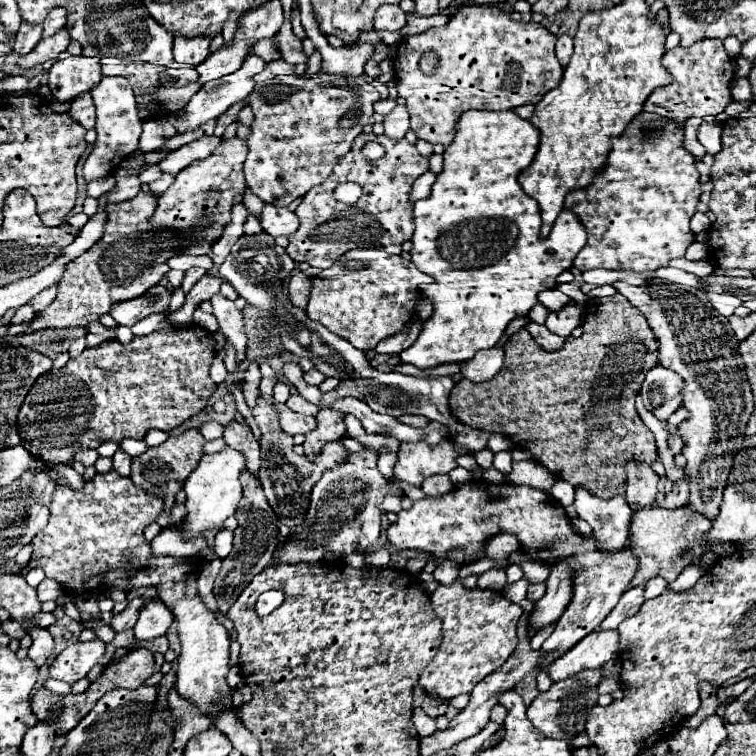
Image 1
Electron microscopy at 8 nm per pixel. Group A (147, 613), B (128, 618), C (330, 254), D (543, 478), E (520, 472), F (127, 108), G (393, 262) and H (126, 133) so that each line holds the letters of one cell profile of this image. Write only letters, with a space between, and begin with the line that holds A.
A
B
C
D E
F H
G

